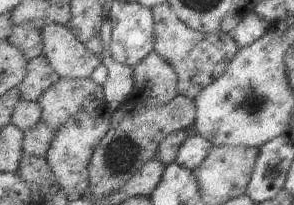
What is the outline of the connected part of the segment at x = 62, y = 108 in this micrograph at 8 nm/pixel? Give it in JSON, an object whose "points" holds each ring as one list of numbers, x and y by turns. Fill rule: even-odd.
{"points":[[59,78,37,99,42,109,42,120,58,130,67,119,81,110,93,110,105,103,103,86,89,78]]}

